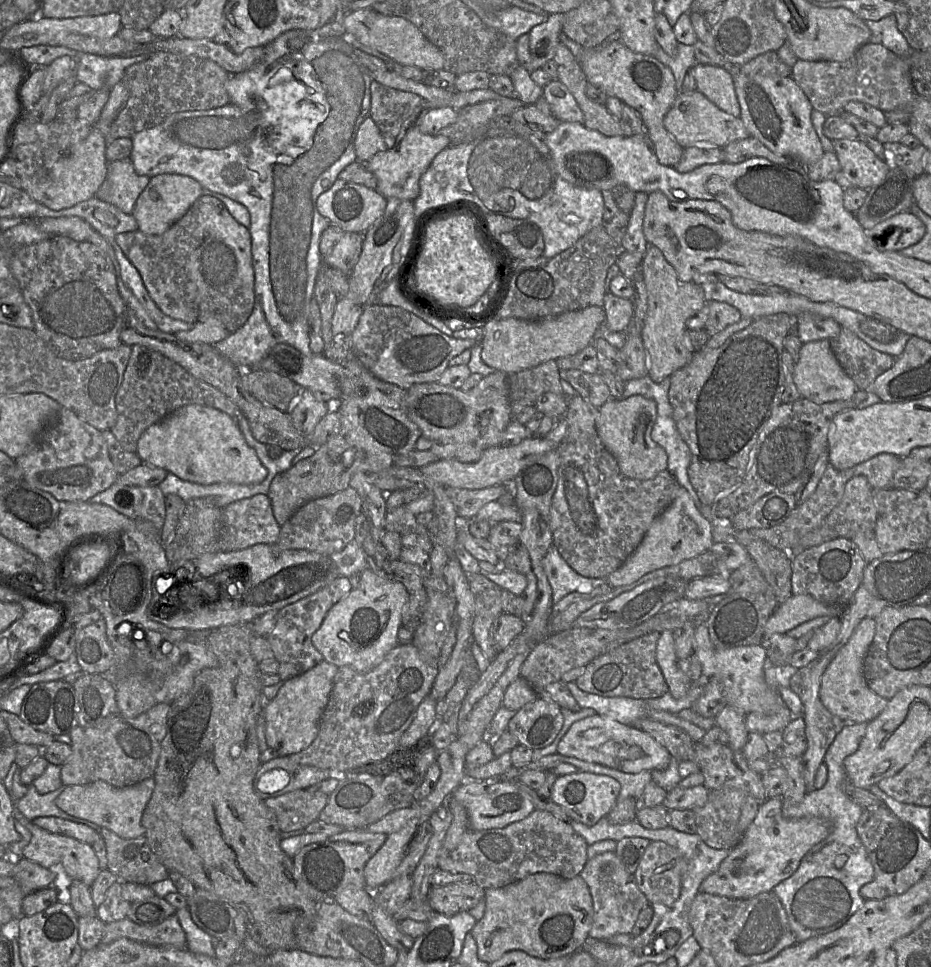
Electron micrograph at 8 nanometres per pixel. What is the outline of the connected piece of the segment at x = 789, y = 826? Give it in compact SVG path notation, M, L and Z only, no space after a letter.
M777 796L760 804L754 820L745 831L739 844L721 862L718 870L706 877L701 883L701 893L733 899L748 899L769 892L797 870L802 858L813 846L829 836L832 830L829 821L820 817L786 818L782 814L783 803L783 797Z

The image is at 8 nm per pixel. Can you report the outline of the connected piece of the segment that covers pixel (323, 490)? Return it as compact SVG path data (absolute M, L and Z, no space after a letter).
M353 356L342 364L341 395L334 403L340 416L339 433L316 447L312 456L277 474L270 485L267 495L280 526L306 502L350 487L355 473L376 473L391 467L397 456L415 450L416 441L422 436L406 413L407 390L380 380Z

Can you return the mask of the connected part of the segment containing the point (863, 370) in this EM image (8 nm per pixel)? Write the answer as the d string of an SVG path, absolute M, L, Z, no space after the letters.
M842 327L840 334L829 341L835 357L843 370L854 381L858 390L870 391L875 379L894 365L893 356L871 348L847 328Z

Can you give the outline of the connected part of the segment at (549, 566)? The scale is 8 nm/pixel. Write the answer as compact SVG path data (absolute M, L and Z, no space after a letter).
M553 544L545 558L543 568L552 589L552 602L557 604L572 592L591 592L607 582L607 579L588 578L572 569Z

